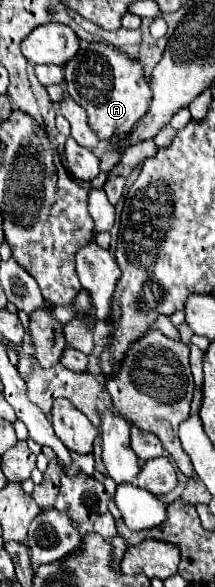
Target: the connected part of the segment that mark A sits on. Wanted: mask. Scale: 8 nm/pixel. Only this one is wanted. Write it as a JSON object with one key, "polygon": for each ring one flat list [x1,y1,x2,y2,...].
{"polygon":[[81,41,79,55,65,65,65,83,67,93,87,111,91,129,103,141,111,141,113,137,121,139,129,133,151,103,151,89,145,81,143,67,125,53,103,43]]}

